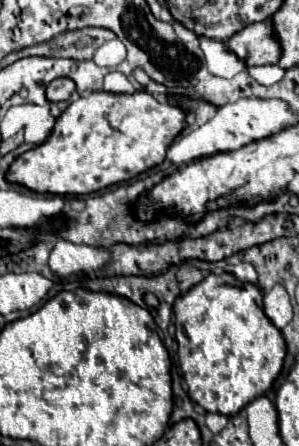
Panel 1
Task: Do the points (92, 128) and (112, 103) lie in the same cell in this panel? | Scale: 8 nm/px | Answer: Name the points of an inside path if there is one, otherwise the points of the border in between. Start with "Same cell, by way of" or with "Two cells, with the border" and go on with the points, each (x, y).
Same cell, by way of (92, 112)

